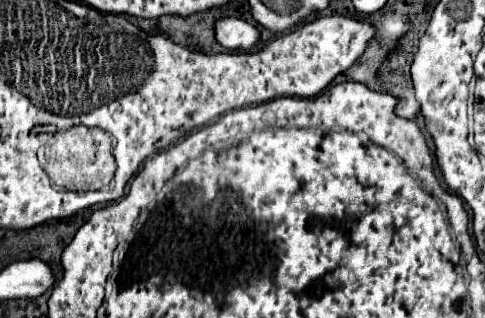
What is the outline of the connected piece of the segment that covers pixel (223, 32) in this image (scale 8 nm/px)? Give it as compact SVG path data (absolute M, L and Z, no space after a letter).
M226 17L216 21L216 41L226 49L232 51L250 49L258 43L258 39L260 39L260 31L242 19Z

